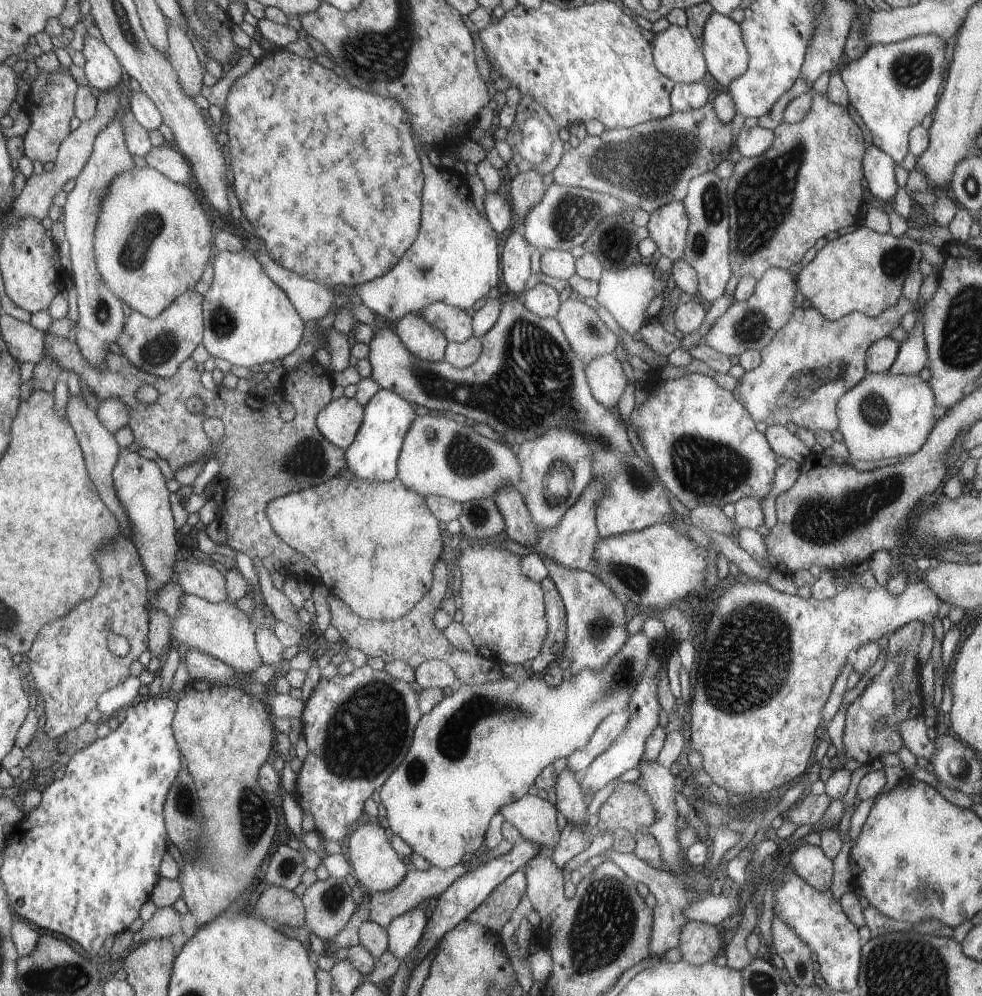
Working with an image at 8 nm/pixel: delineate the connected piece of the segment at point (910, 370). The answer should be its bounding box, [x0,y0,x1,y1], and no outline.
[886,324,929,376]

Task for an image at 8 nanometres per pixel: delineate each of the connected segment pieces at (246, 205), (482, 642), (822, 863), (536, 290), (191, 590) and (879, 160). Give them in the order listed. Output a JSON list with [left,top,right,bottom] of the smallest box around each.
[[224,49,423,287],[453,543,547,664],[788,844,832,890],[520,283,559,317],[171,559,226,603],[863,144,897,202]]

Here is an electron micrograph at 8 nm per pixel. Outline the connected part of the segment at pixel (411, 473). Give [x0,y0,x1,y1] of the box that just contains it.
[397,416,527,503]

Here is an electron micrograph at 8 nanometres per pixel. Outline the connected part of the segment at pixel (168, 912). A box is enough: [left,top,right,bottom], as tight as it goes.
[130,907,181,950]

